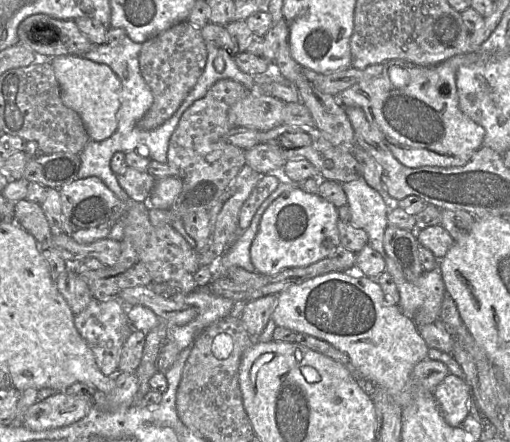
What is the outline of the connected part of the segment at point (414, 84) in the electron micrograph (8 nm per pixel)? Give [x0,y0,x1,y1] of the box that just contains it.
[337,50,490,166]

